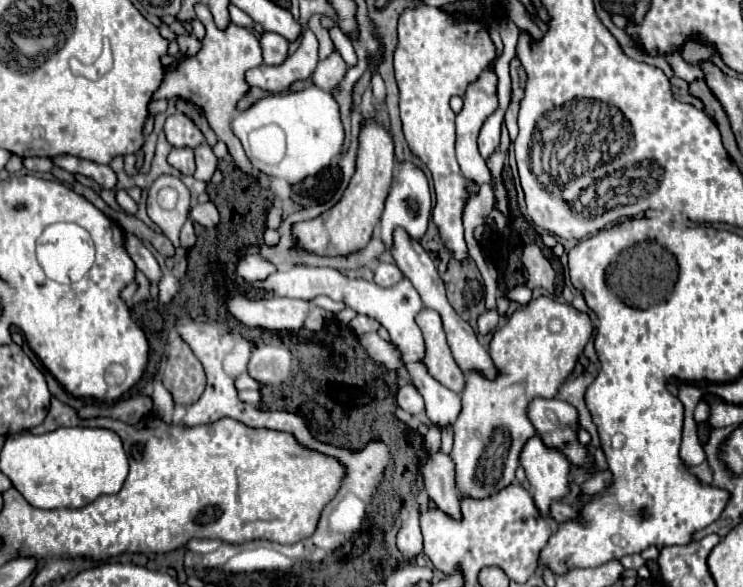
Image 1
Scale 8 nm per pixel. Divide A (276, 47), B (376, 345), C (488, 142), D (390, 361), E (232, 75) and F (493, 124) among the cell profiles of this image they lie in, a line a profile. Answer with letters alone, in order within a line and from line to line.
A
B D
C F
E

